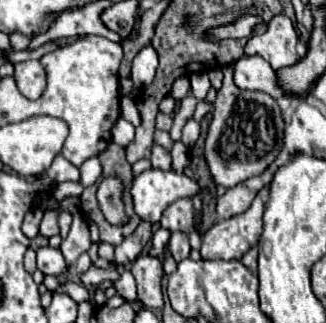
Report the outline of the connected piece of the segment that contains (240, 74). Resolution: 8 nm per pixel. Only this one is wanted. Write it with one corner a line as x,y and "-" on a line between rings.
242,56
234,62
234,84
242,90
258,90
274,98
282,96
276,84
276,72
260,56

